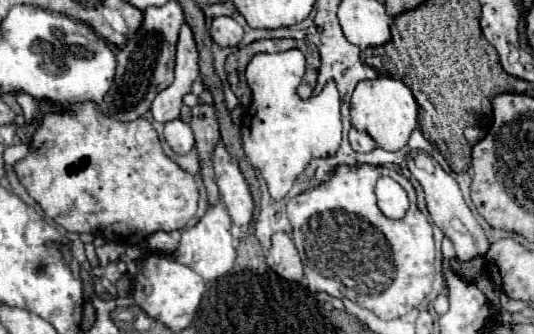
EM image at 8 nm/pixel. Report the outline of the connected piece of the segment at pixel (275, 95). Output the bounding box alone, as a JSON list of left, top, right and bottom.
[243,49,341,201]

